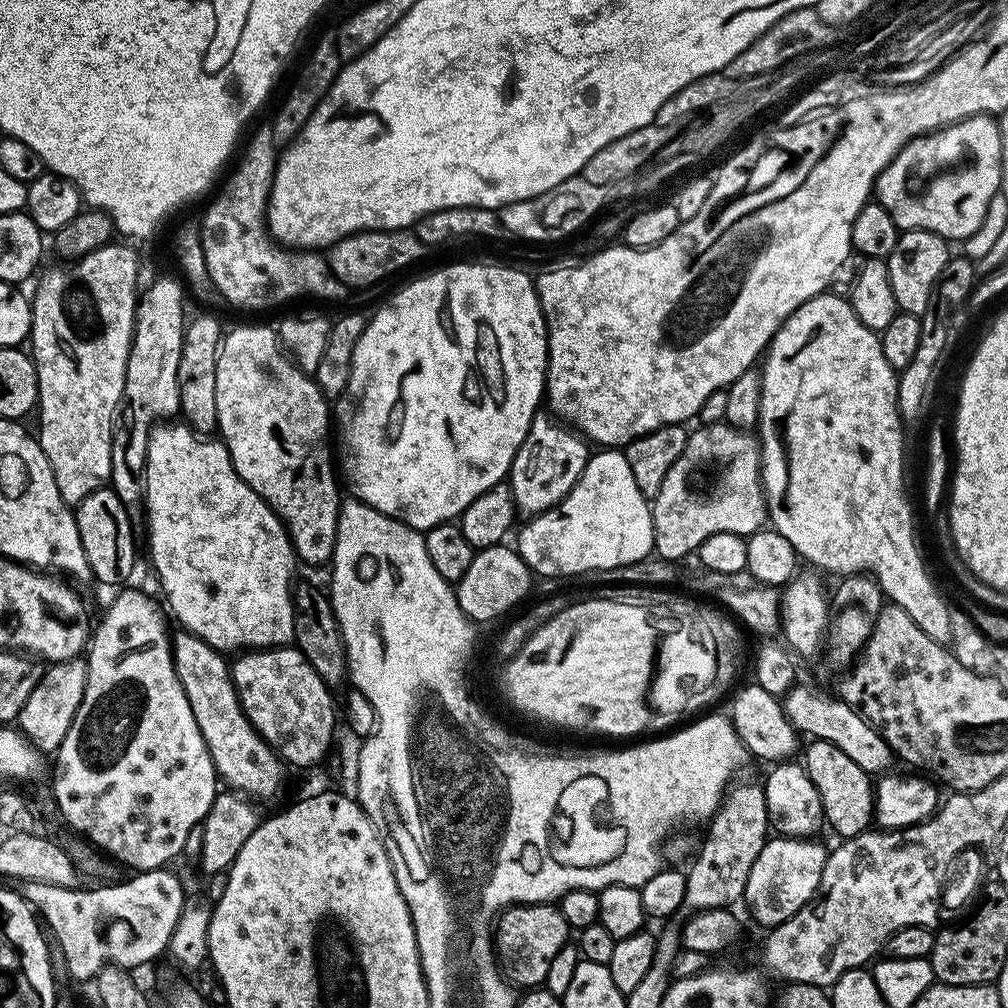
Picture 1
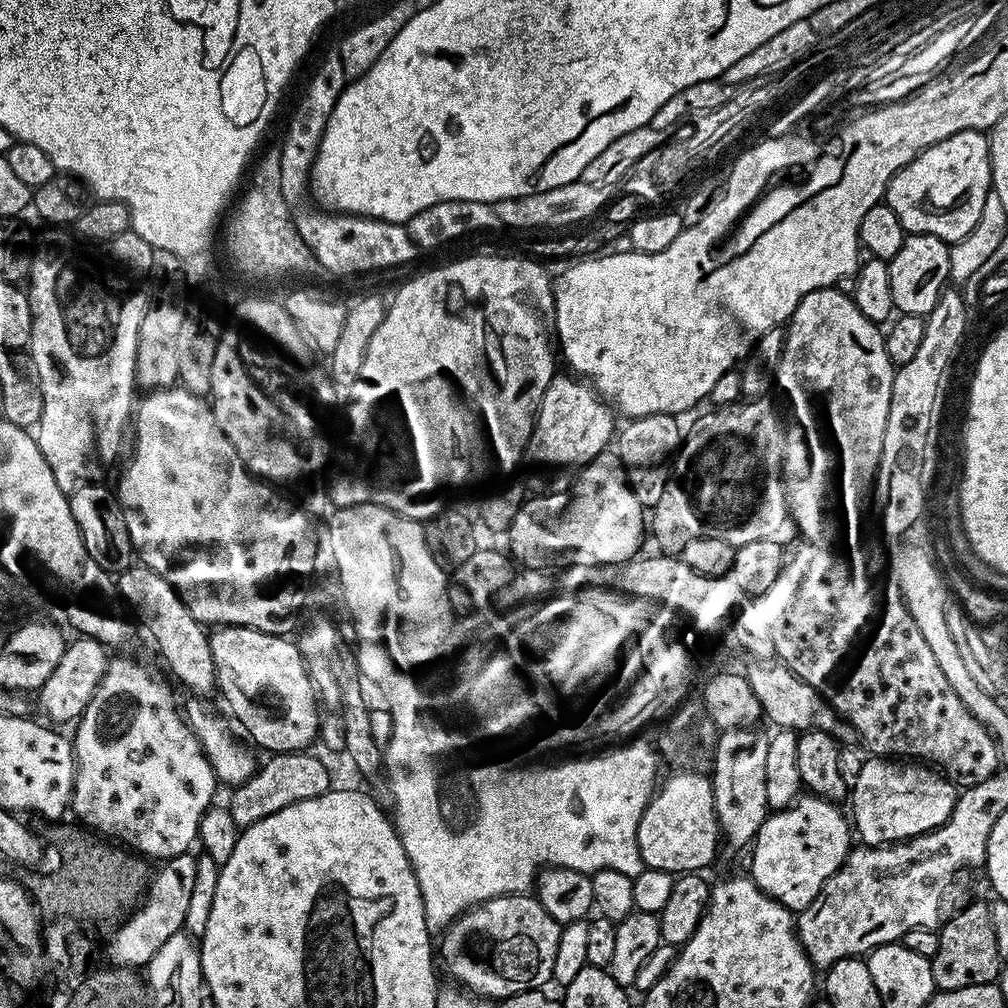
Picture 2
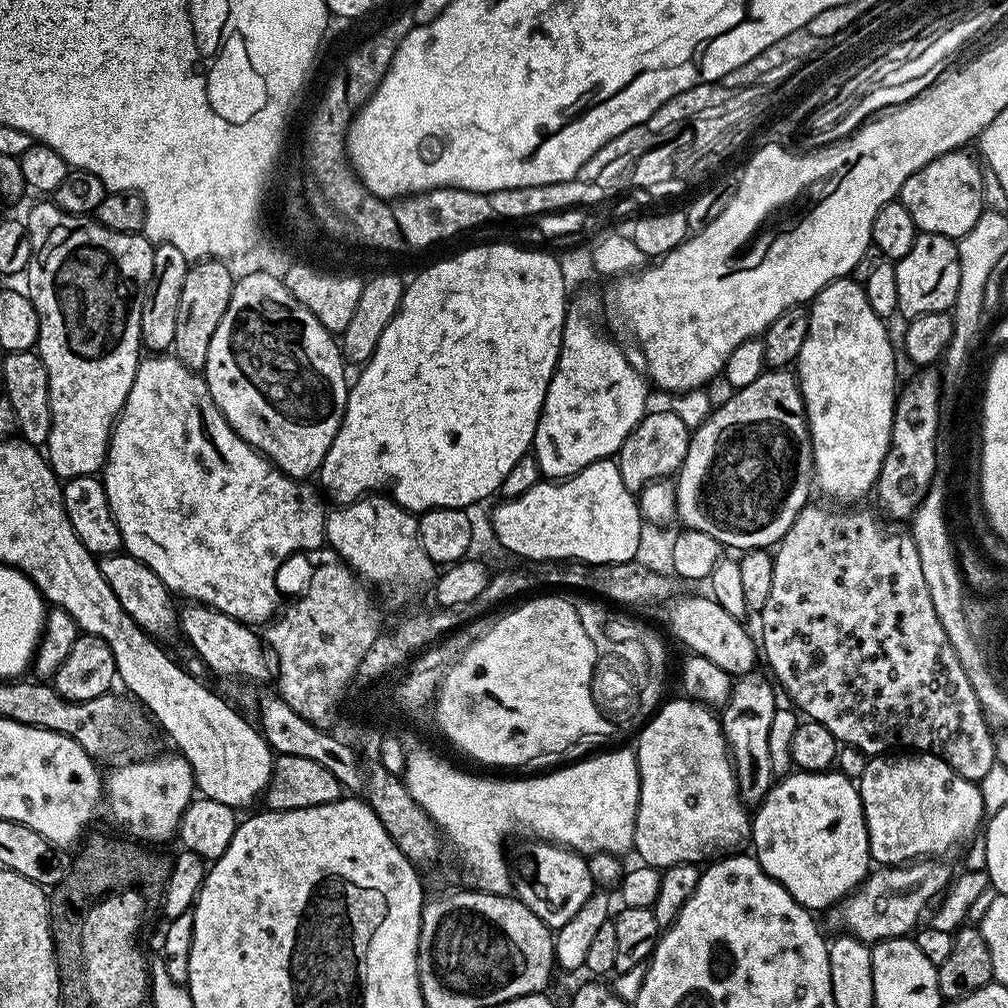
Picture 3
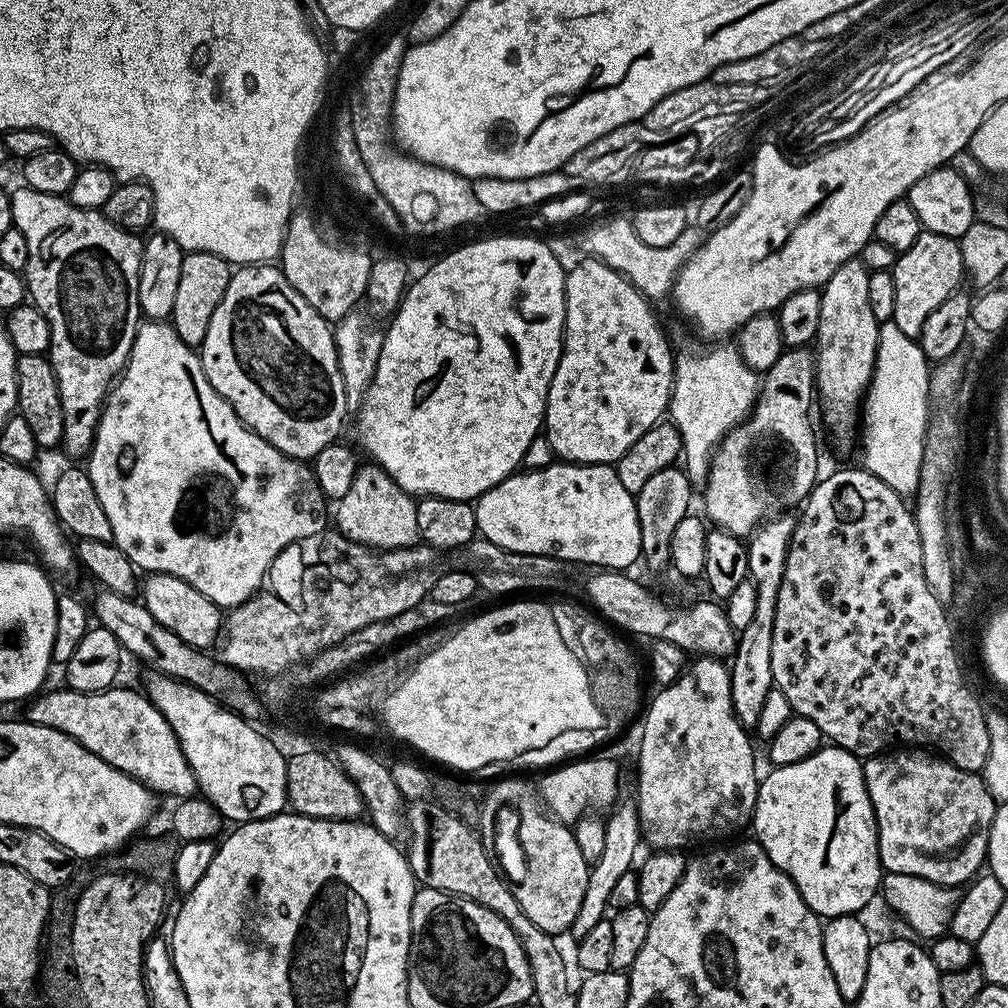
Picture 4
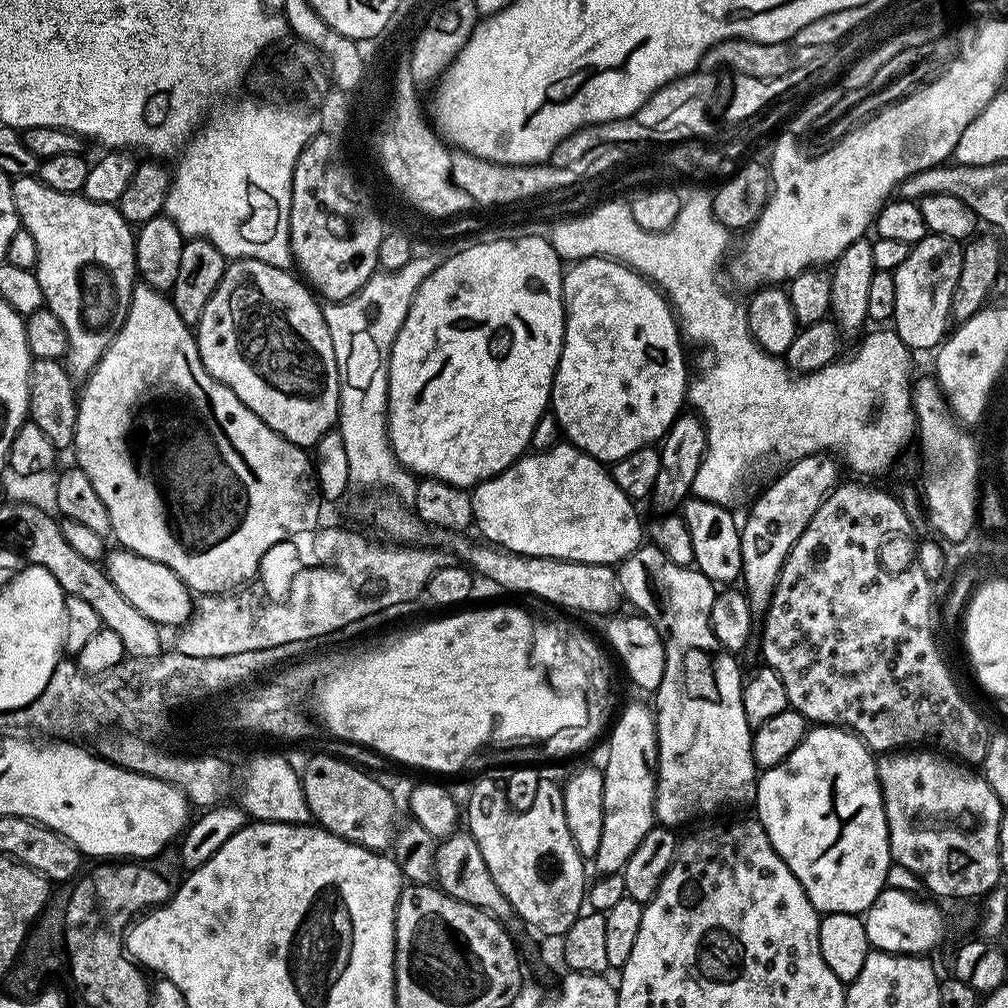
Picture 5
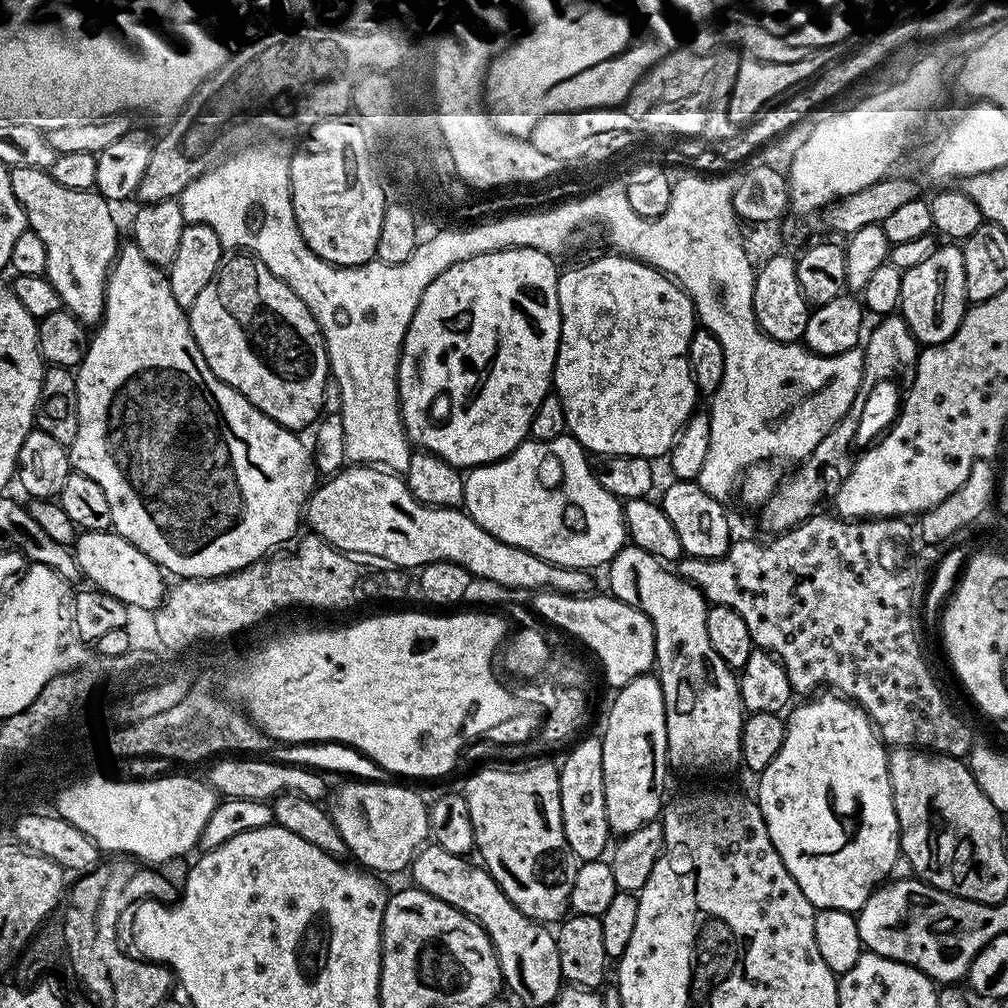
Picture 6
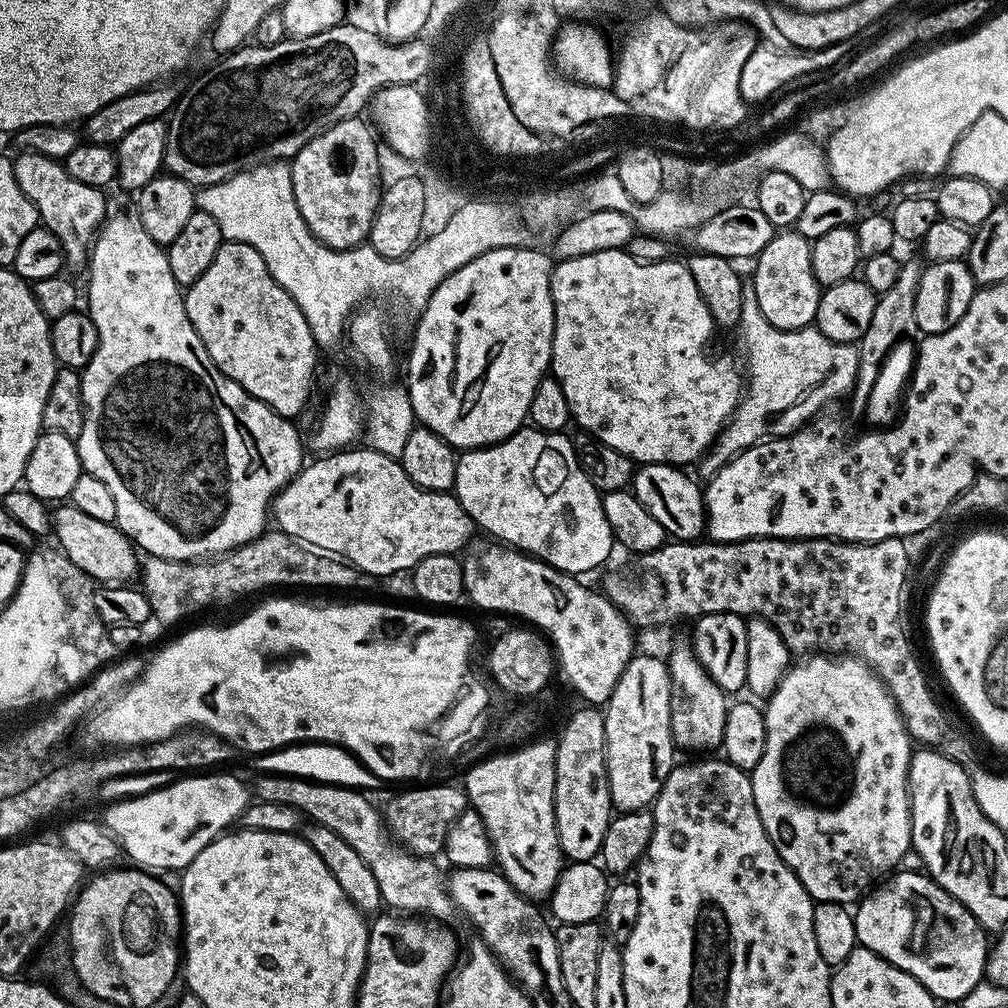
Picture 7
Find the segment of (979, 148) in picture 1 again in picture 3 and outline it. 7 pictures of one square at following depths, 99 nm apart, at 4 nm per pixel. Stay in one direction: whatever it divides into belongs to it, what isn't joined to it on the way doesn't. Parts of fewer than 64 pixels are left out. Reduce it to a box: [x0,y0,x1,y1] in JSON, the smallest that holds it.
[898,150,986,238]

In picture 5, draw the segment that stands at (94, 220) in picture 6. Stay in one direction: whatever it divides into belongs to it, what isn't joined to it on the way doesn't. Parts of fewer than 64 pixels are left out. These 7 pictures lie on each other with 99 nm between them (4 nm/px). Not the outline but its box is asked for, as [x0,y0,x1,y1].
[12,176,138,378]

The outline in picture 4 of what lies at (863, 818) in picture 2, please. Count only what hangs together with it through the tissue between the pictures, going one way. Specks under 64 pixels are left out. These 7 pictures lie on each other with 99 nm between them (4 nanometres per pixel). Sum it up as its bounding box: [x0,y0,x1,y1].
[863,746,998,888]

